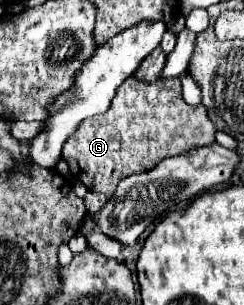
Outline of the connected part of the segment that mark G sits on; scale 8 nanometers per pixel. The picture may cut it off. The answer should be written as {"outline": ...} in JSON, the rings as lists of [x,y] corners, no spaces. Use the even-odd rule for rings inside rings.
{"outline":[[[129,77],[123,81],[123,85],[117,89],[117,95],[113,97],[113,105],[109,107],[107,115],[97,115],[81,121],[79,129],[65,141],[65,159],[71,165],[71,173],[89,189],[99,191],[111,197],[115,193],[115,187],[121,179],[151,171],[159,161],[175,155],[183,155],[189,149],[203,147],[215,143],[215,125],[207,115],[205,105],[187,105],[181,95],[181,81],[177,77],[155,81],[155,83],[143,83],[135,77]]]}

